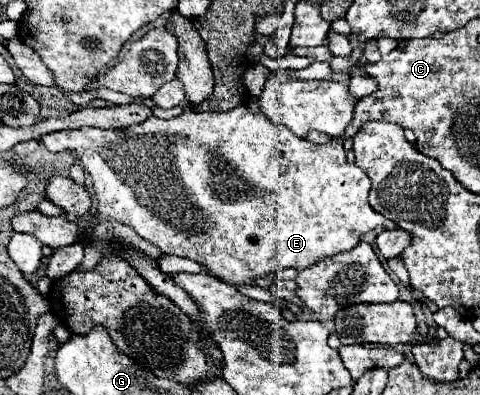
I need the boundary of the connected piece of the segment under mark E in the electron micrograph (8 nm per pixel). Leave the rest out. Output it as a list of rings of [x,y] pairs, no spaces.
[[[247,106],[233,108],[227,112],[195,112],[195,110],[185,110],[181,116],[161,120],[151,116],[149,120],[129,126],[129,128],[119,128],[119,130],[101,130],[101,128],[83,128],[83,130],[61,130],[61,132],[51,132],[45,134],[43,144],[51,152],[63,152],[63,150],[75,150],[77,158],[81,162],[81,168],[87,170],[93,178],[93,188],[95,196],[99,200],[99,214],[95,216],[93,226],[101,222],[119,222],[125,226],[131,226],[143,240],[155,244],[163,254],[175,254],[189,258],[205,268],[209,276],[215,276],[223,280],[229,286],[255,286],[257,278],[263,278],[267,274],[277,274],[285,268],[295,268],[303,270],[315,264],[317,260],[323,260],[327,256],[333,256],[337,252],[353,248],[357,242],[361,242],[361,236],[365,232],[375,230],[377,226],[383,228],[395,228],[391,220],[385,216],[373,212],[373,208],[367,202],[367,192],[369,192],[369,176],[355,166],[353,162],[347,160],[345,148],[341,140],[329,140],[327,144],[311,144],[299,136],[295,136],[289,128],[273,124],[265,114],[253,114],[247,110]]]

